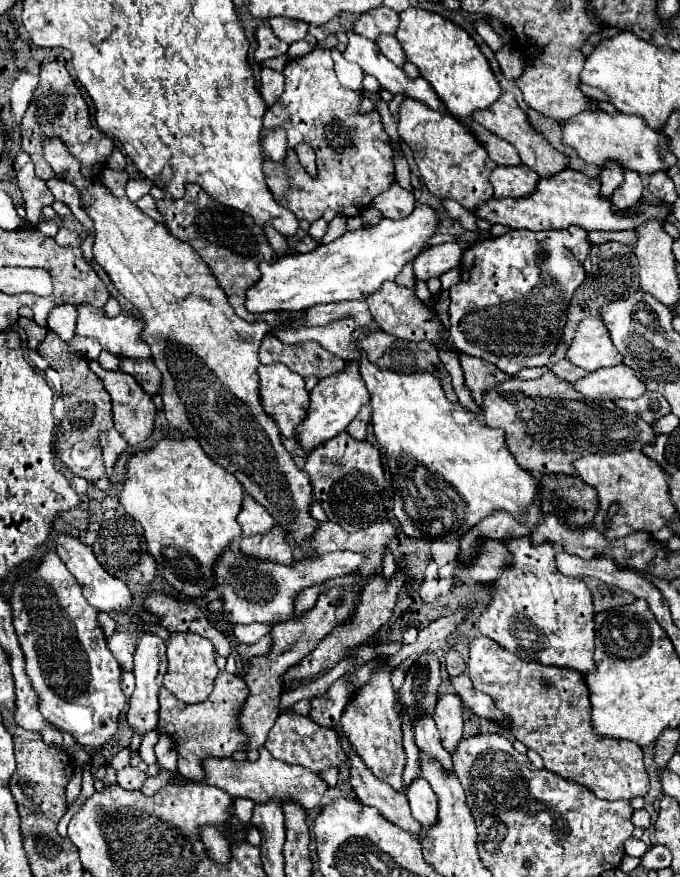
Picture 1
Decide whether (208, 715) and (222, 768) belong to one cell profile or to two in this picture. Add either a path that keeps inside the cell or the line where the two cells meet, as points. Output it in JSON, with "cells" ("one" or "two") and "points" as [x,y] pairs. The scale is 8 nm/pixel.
{"cells":"two","points":[[205,783],[206,775],[204,764],[207,759],[231,758]]}

